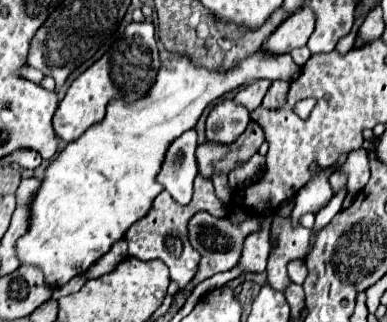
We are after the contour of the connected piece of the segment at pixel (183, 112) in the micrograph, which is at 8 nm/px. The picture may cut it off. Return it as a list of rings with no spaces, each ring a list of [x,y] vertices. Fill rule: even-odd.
[[[262,50],[248,56],[234,70],[228,72],[194,68],[186,56],[164,62],[160,66],[154,86],[144,98],[132,104],[126,104],[122,100],[112,100],[108,104],[102,122],[90,126],[78,140],[66,144],[66,148],[56,158],[50,160],[48,168],[44,170],[44,180],[40,188],[34,192],[30,202],[30,226],[26,234],[16,242],[16,254],[20,266],[38,266],[44,272],[46,284],[52,288],[64,286],[76,274],[84,274],[92,262],[96,262],[102,254],[106,254],[110,246],[116,240],[120,240],[126,234],[126,230],[150,210],[152,200],[162,190],[162,186],[156,182],[156,174],[162,166],[166,148],[184,130],[196,126],[200,114],[210,102],[256,78],[292,82],[298,76],[298,70],[300,66],[294,64],[290,54],[266,56]]]

